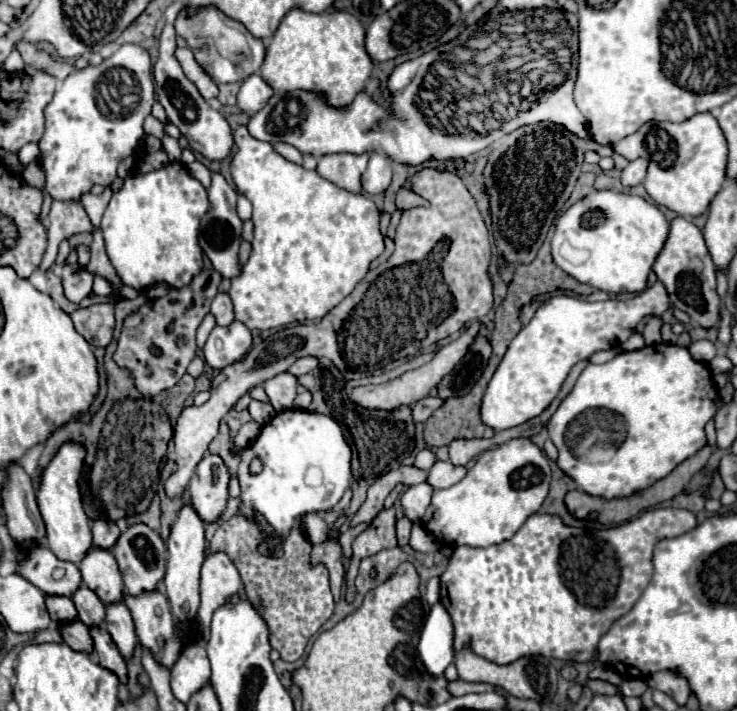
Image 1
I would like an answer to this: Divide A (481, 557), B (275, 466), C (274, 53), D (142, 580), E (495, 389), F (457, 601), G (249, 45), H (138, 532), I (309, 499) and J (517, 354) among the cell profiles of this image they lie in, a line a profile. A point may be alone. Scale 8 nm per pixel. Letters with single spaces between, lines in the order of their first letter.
A F
B I
C
D H
E J
G

